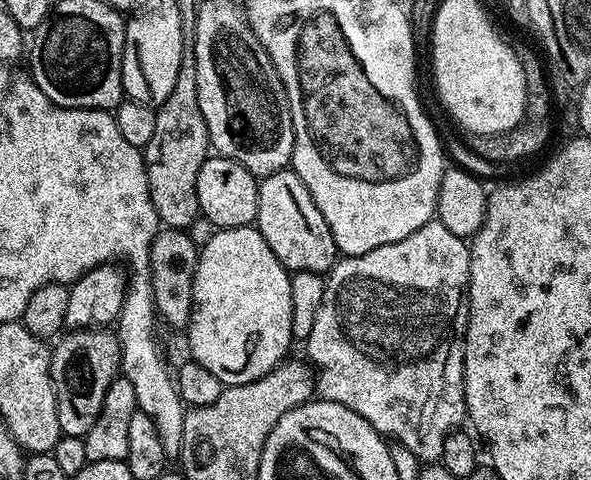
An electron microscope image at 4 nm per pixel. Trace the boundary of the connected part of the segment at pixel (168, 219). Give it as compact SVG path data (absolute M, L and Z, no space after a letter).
M193 49L183 50L176 85L172 85L172 93L168 93L168 101L164 101L157 107L156 129L152 133L152 141L148 141L148 145L144 149L146 176L148 177L152 205L158 214L159 224L166 229L188 229L200 218L198 198L196 197L196 177L200 177L200 165L204 165L204 161L212 151L208 125L204 121L204 113L200 113L195 61L196 53Z

